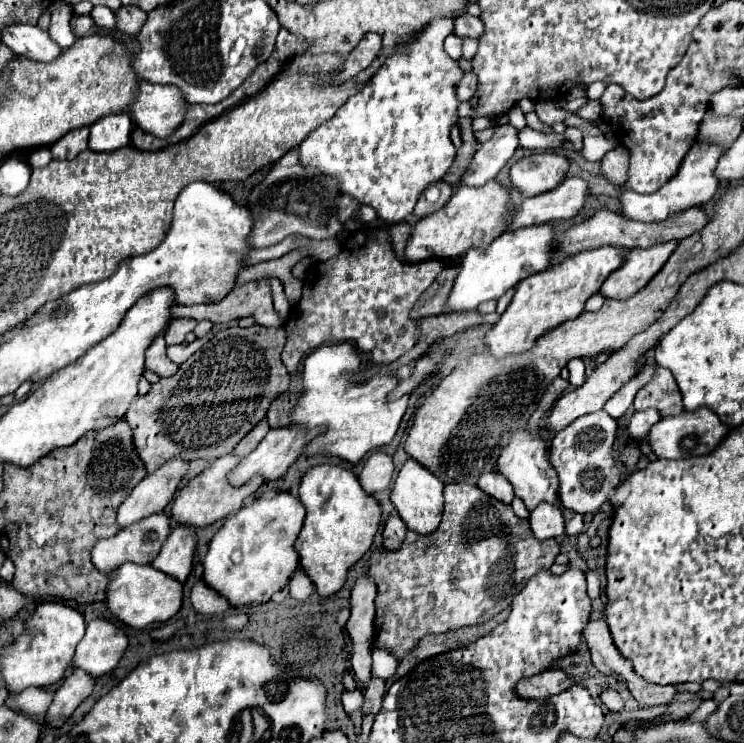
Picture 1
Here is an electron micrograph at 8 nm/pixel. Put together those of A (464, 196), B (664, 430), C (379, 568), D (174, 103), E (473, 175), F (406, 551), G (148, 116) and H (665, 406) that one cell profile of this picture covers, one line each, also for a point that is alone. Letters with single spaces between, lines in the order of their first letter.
A
B
C F
D G
E
H

